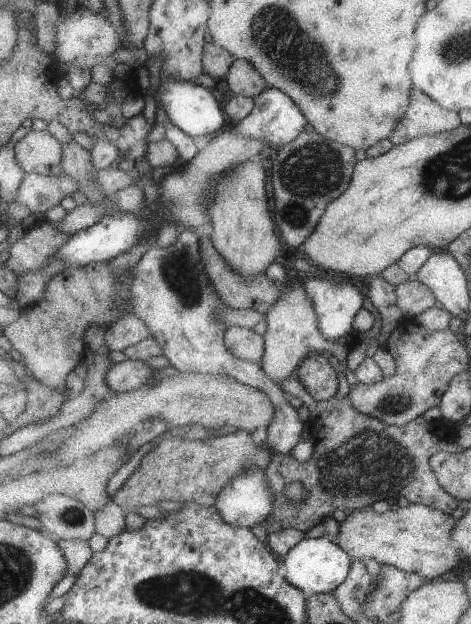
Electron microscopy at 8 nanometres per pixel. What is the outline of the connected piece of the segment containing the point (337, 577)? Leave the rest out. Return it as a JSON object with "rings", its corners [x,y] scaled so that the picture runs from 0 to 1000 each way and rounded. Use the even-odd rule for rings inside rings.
{"rings":[[[686,859],[643,865],[605,893],[603,904],[601,917],[618,936],[648,946],[652,954],[677,954],[707,950],[741,929],[752,896],[720,870],[711,870],[699,859]]]}

